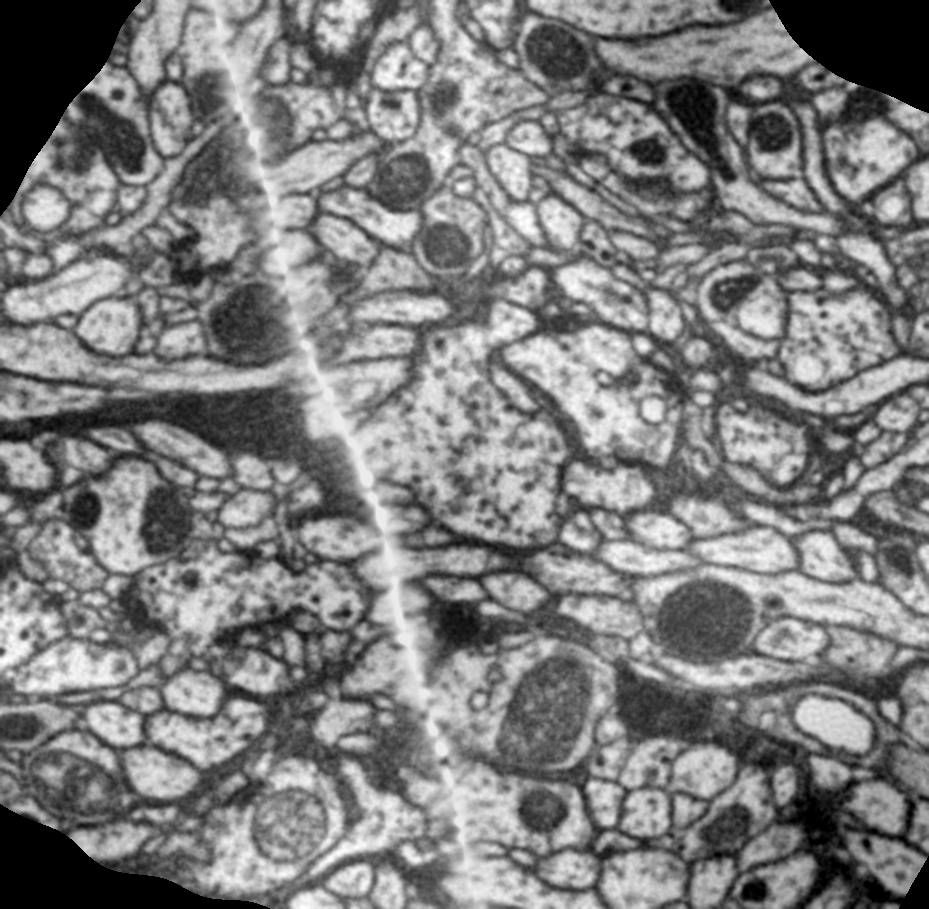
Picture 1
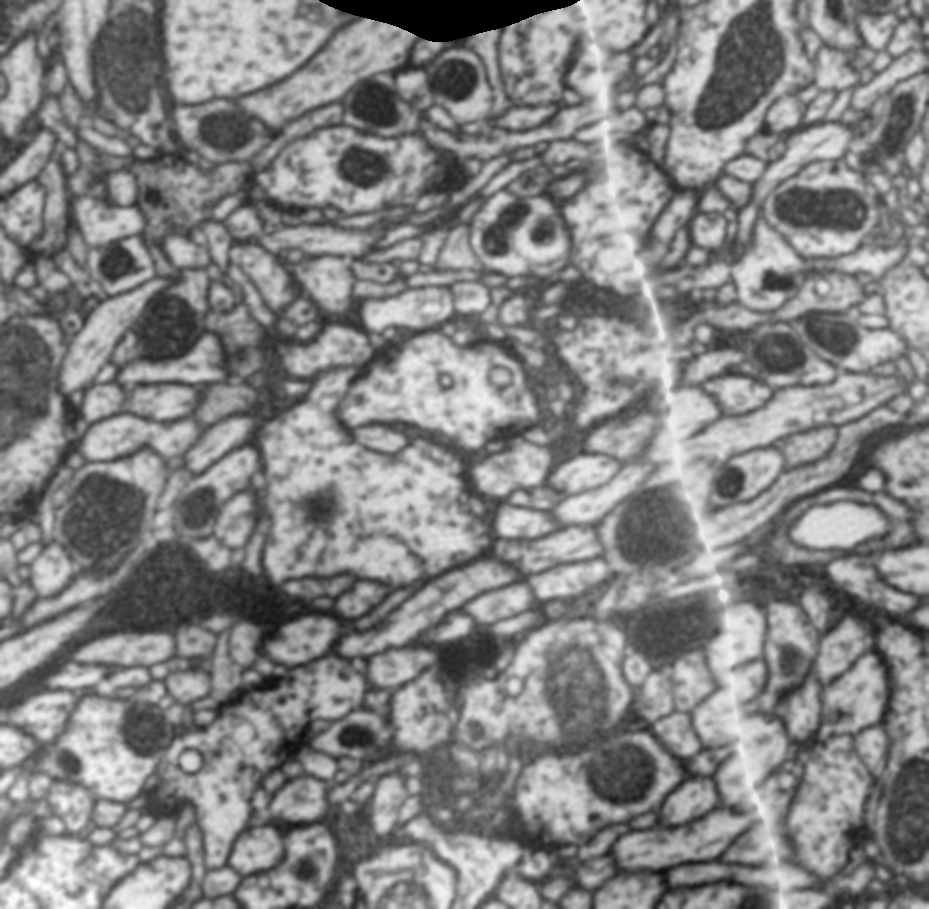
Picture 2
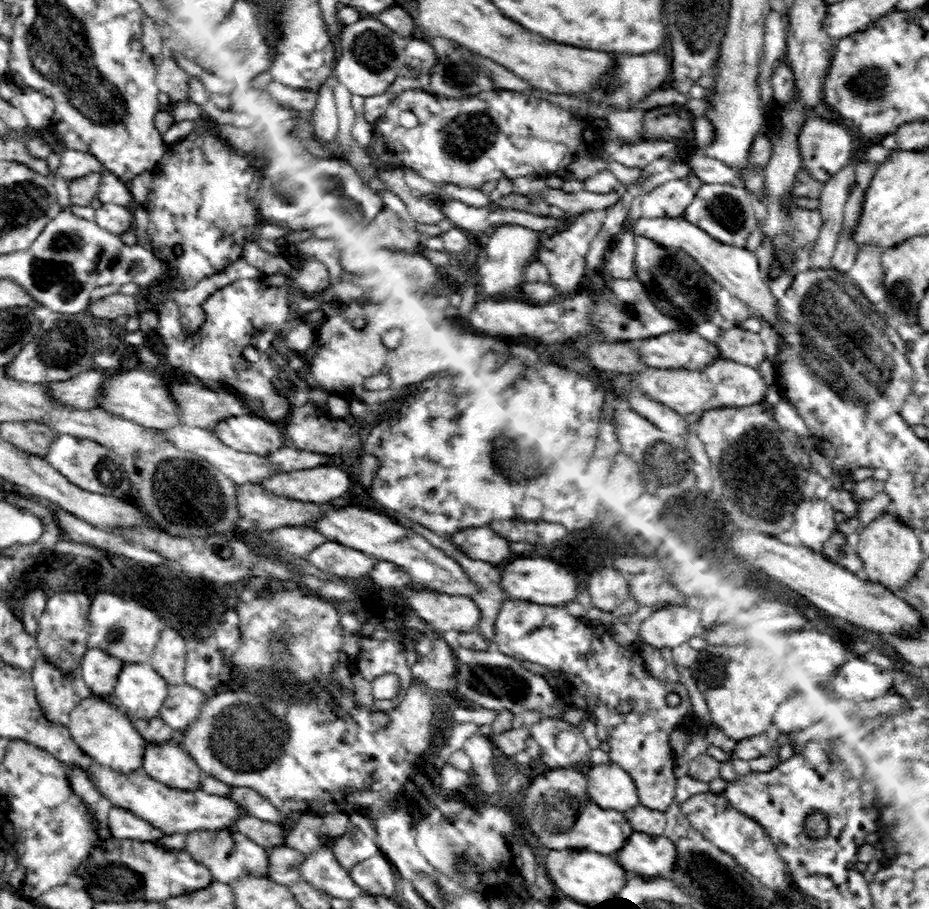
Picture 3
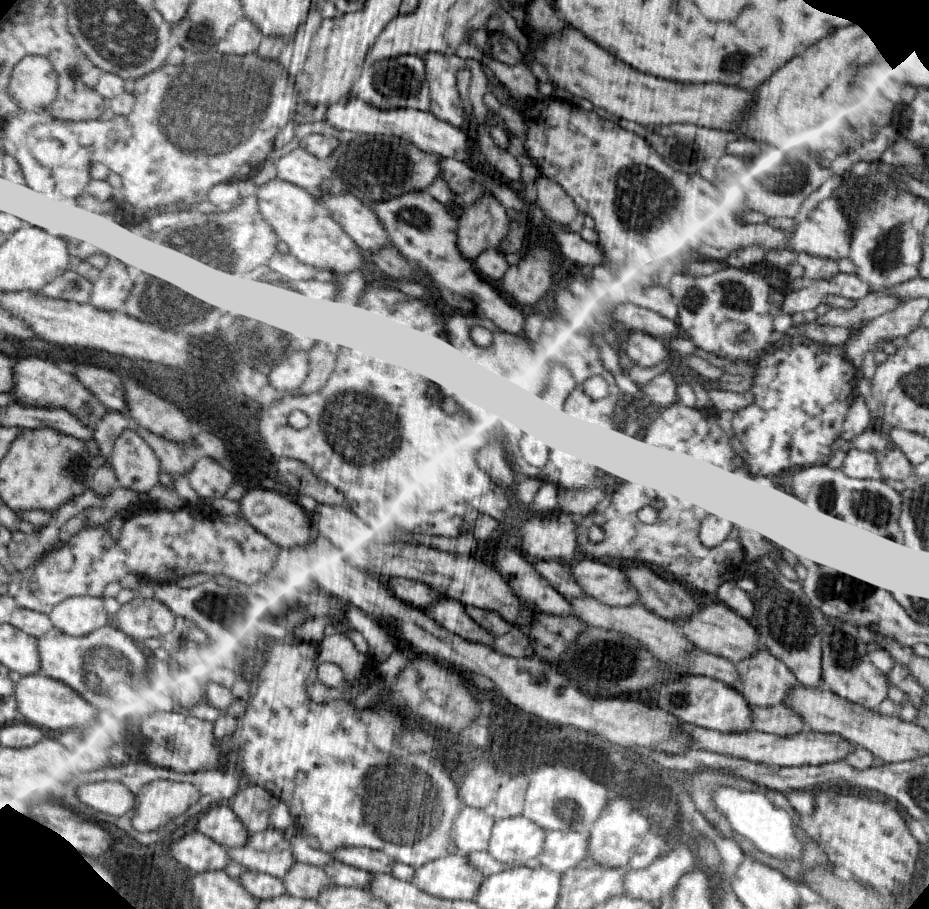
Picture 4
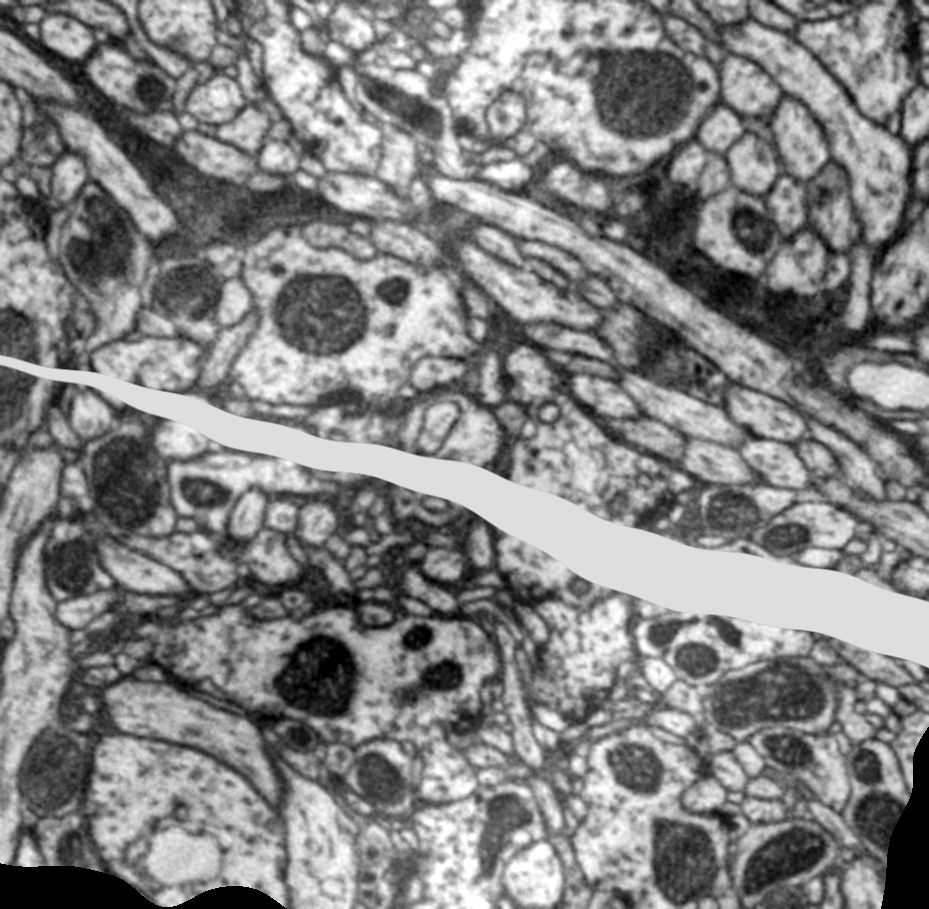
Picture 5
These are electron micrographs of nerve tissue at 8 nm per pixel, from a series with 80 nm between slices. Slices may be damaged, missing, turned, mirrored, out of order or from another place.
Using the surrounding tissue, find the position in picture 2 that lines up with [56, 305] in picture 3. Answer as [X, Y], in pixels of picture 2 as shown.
[774, 310]

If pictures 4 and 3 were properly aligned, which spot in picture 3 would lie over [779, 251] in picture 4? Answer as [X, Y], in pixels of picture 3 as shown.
[326, 114]

